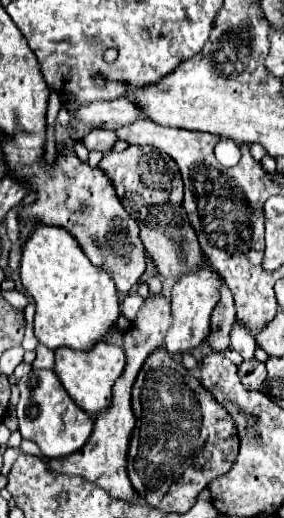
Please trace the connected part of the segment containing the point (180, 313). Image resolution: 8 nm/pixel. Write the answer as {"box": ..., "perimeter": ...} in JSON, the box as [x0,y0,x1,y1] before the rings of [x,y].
{"box":[164,268,218,354],"perimeter":[[[204,268],[182,276],[172,288],[172,326],[164,338],[170,354],[184,354],[200,346],[210,334],[210,314],[218,302],[218,274],[212,268]]]}

